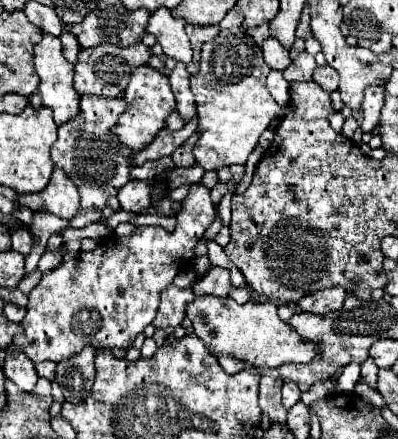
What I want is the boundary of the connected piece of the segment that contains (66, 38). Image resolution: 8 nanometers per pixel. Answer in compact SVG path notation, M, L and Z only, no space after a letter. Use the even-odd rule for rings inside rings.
M64 31L64 33L60 35L60 41L62 41L64 57L66 57L70 63L76 63L76 55L78 55L78 51L80 51L78 39L74 39L74 35L70 35L68 31Z

